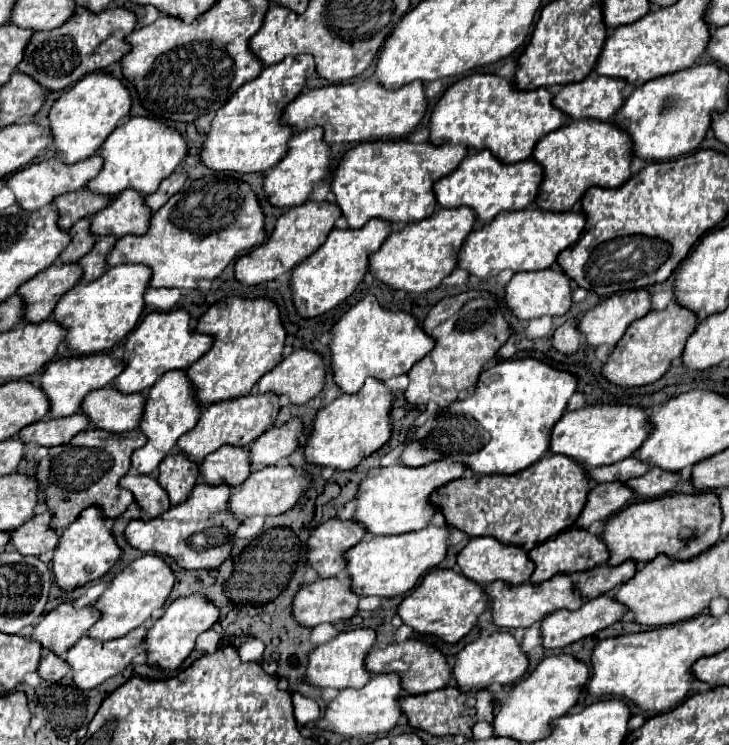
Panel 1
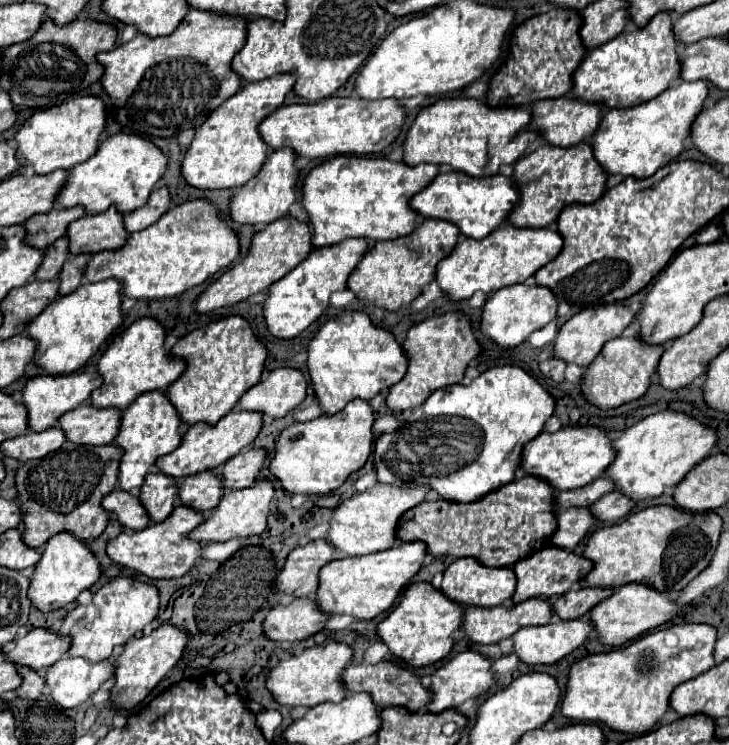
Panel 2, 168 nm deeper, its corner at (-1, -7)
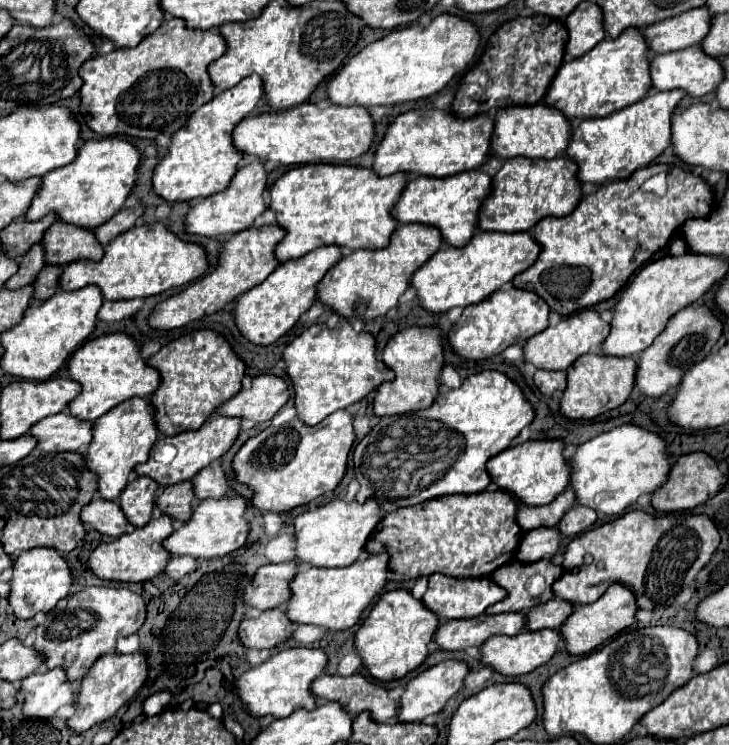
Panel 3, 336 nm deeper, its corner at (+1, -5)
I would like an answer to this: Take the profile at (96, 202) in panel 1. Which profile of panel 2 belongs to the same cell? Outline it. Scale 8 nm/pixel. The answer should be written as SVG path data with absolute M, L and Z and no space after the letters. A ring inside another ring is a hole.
M53 207L51 211L43 213L43 215L35 215L31 219L27 219L23 223L25 227L25 239L27 245L43 249L47 245L51 245L55 239L63 237L67 231L67 225L75 219L81 219L85 215L85 211L81 207L73 207L73 209L61 209L61 207Z

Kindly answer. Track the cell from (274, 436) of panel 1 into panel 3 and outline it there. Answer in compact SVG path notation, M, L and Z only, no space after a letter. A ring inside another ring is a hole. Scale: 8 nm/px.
M213 463L193 477L193 489L199 499L221 499L229 491L229 481L231 477L223 471L223 465Z

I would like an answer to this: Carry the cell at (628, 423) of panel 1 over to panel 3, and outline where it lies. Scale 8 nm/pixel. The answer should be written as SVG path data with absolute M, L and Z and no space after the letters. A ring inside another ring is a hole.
M535 439L517 447L509 447L487 463L487 471L501 489L513 493L521 503L545 505L553 501L553 493L569 487L569 459L563 455L565 443L561 439Z

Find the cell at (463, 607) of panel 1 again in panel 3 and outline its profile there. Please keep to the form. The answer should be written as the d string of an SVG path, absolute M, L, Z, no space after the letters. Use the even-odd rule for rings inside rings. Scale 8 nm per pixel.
M407 589L383 593L361 629L355 635L355 647L363 657L369 675L379 681L399 679L417 669L429 657L429 643L439 627L439 617L425 609L423 601L415 599Z

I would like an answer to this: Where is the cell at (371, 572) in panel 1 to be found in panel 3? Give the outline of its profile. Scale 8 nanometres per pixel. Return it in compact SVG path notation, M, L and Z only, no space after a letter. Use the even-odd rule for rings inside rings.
M389 553L371 555L355 561L347 567L333 569L313 569L313 565L301 567L291 581L291 599L287 605L287 615L297 623L323 625L327 629L349 629L353 627L361 613L371 605L373 597L381 593L387 585L389 575Z

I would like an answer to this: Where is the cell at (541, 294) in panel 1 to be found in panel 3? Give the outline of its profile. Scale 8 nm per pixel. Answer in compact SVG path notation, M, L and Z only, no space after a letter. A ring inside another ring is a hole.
M507 285L491 293L481 303L465 307L461 319L451 329L449 341L451 347L465 359L487 359L499 355L509 345L523 343L529 337L543 331L547 327L547 319L549 319L549 305L545 305L545 301L537 297L537 293Z

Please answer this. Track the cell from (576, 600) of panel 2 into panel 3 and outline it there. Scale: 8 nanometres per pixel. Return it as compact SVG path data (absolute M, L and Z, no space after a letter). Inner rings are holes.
M551 599L543 605L537 605L531 611L527 611L527 619L529 619L527 629L531 629L531 631L539 631L545 627L559 629L561 623L573 613L573 609L575 609L575 605L565 599Z

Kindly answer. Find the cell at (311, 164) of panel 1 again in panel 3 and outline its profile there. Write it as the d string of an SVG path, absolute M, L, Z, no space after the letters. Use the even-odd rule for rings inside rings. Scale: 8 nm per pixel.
M253 159L251 163L243 165L235 173L231 185L225 191L215 193L211 197L205 197L199 203L195 203L191 207L191 211L187 213L187 219L185 219L187 233L205 235L205 237L219 237L219 235L237 233L237 231L243 231L243 229L251 227L253 221L267 209L267 203L263 199L263 193L267 191L269 173L267 173L267 169L263 165L265 165L263 161Z

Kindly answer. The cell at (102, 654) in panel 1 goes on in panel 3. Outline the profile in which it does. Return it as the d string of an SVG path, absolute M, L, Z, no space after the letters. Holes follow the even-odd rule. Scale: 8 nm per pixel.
M45 669L45 671L29 675L27 679L21 681L21 693L25 695L25 699L23 699L25 717L29 717L29 719L51 719L59 707L75 701L77 685L81 685L81 681L65 681L63 669Z

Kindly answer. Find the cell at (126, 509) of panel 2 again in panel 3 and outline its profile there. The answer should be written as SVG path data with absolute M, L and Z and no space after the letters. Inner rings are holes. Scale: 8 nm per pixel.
M95 497L89 505L85 505L81 511L81 521L91 523L99 533L109 537L121 537L129 527L129 521L123 517L119 503L101 501L101 497Z

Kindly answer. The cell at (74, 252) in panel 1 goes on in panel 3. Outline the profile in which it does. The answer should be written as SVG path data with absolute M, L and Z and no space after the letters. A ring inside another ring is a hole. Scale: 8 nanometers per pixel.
M37 243L29 249L27 255L19 259L19 271L5 283L5 287L19 289L31 285L37 279L37 273L43 269L43 265L45 265L45 249L41 243Z

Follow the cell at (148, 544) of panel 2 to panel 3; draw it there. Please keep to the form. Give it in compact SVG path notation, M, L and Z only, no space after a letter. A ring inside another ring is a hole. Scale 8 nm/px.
M161 515L159 519L151 519L143 529L133 529L131 533L125 533L117 539L105 541L99 547L93 549L89 557L89 565L95 575L101 579L113 579L113 581L149 581L159 575L163 575L169 559L173 557L169 551L165 551L163 541L173 533L173 517Z

